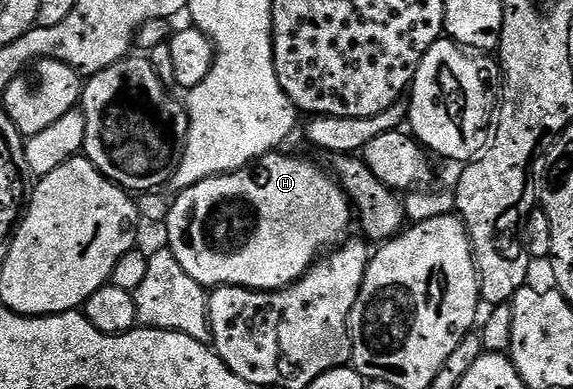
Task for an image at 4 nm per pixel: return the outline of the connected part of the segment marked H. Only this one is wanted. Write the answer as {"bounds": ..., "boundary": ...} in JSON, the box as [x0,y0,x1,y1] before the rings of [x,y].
{"bounds":[163,152,355,290],"boundary":[[[285,152],[264,154],[263,157],[257,159],[254,165],[244,166],[241,170],[230,174],[220,174],[217,178],[208,178],[176,195],[177,202],[175,198],[175,201],[170,205],[169,215],[166,216],[163,223],[163,230],[169,237],[167,248],[173,253],[175,260],[179,260],[179,264],[183,264],[183,272],[187,272],[187,276],[191,276],[191,280],[195,280],[206,288],[242,286],[248,290],[284,290],[285,287],[298,282],[322,255],[346,241],[347,235],[345,233],[349,230],[349,221],[352,218],[354,221],[355,211],[349,197],[341,189],[340,181],[328,169],[325,169],[326,171],[320,170],[315,163],[308,162],[305,158],[292,158],[289,154],[281,153]]]}

